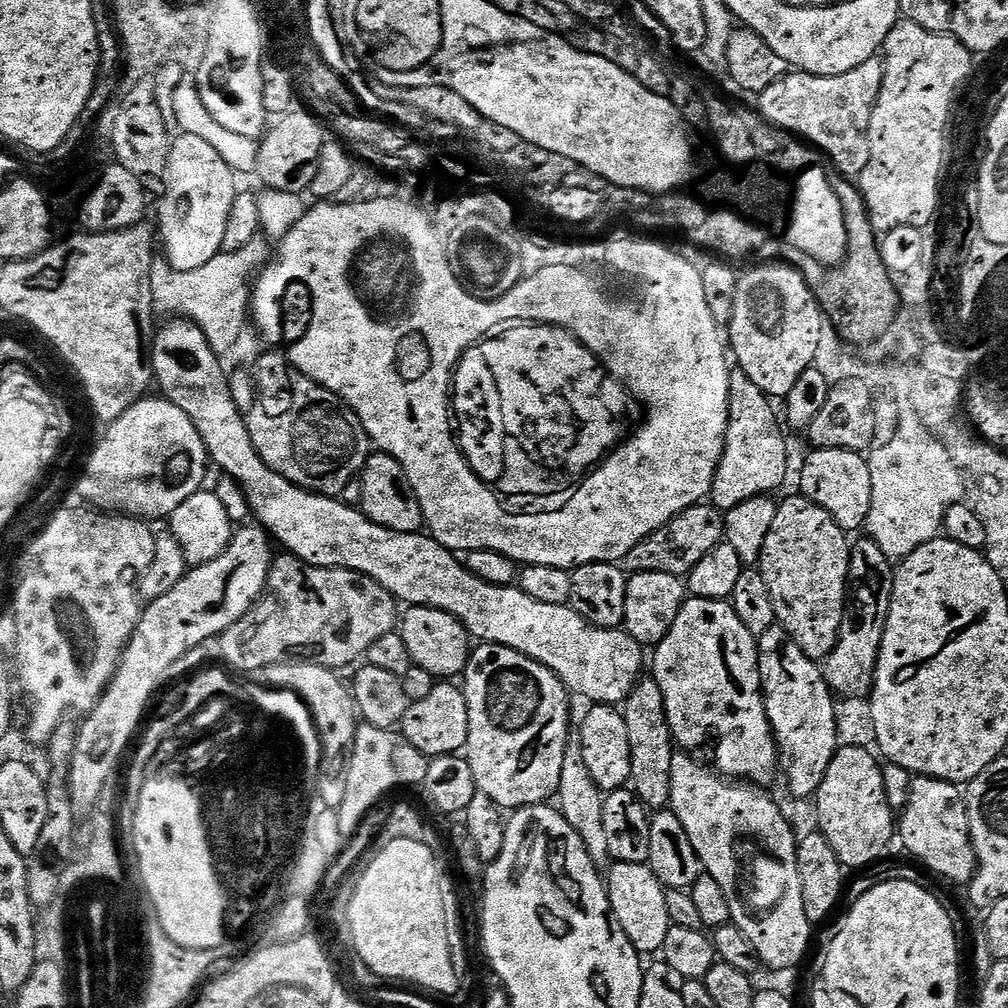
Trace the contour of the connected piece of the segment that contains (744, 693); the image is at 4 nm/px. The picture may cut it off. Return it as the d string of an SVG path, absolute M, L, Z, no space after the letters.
M685 599L678 618L674 618L674 626L670 626L670 634L662 638L662 642L655 645L653 654L650 656L650 672L662 690L662 698L665 702L665 714L672 732L673 741L683 749L687 755L693 756L701 764L715 770L725 778L735 778L740 782L751 782L757 786L768 786L775 778L780 765L780 749L776 746L776 735L772 733L772 723L768 721L766 706L764 705L764 689L760 682L760 650L757 637L753 636L746 626L742 626L742 618L733 610L728 600L697 600Z

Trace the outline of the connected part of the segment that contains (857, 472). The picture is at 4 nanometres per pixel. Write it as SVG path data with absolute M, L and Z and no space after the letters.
M818 448L809 451L804 465L800 468L799 491L806 499L812 500L842 531L855 534L868 523L871 508L870 466L861 453L851 452L845 448Z

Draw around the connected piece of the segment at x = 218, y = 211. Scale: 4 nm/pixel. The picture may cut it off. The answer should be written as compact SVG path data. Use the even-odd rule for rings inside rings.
M179 133L169 147L162 183L164 190L158 204L158 238L164 246L164 259L174 270L198 270L219 254L226 238L230 206L238 191L237 173L203 138Z

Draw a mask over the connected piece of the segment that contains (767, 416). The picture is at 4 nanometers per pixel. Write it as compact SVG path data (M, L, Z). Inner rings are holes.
M739 370L733 371L730 378L730 406L728 407L728 427L724 433L724 456L716 467L716 477L710 497L711 503L721 510L727 510L746 502L755 496L776 494L788 476L788 444L784 441L785 429L782 420L776 417L772 409L773 401L746 374Z

